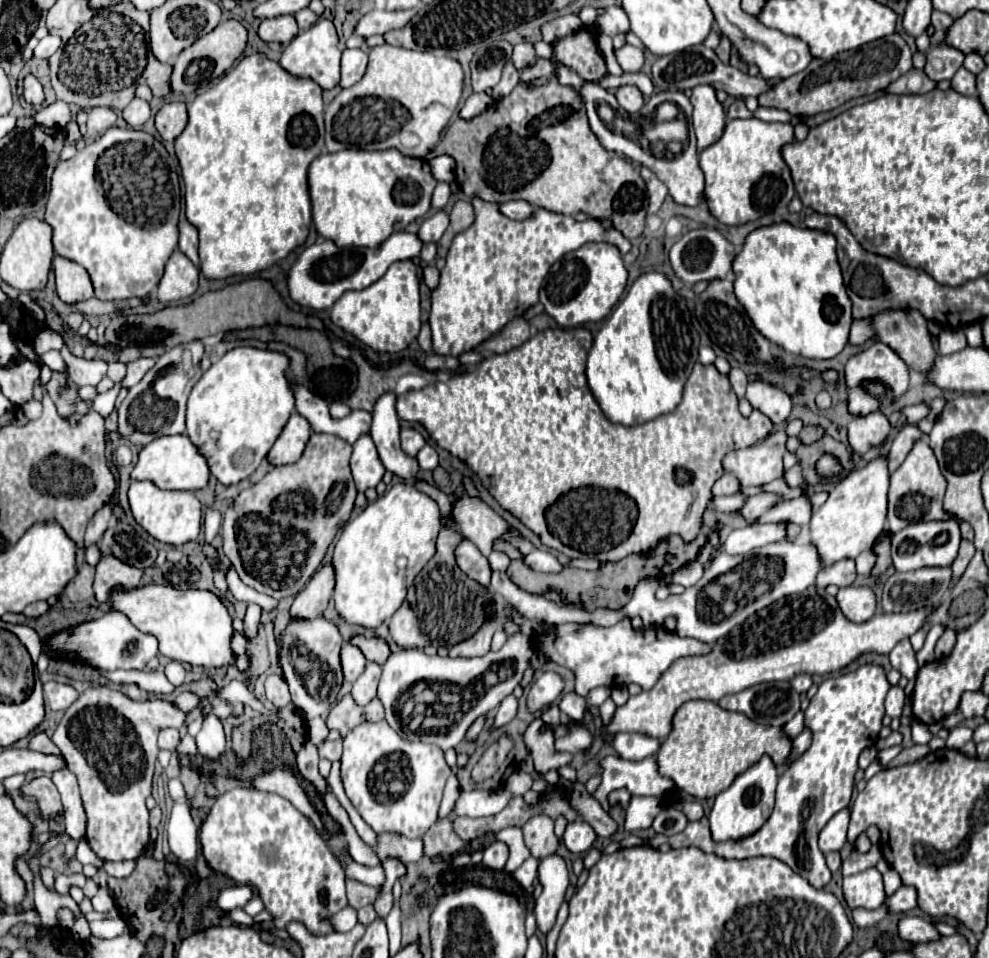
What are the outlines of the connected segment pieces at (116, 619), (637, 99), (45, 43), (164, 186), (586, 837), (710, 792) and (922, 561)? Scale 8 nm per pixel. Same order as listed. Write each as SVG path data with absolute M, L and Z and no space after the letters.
M109 610L103 618L93 620L93 622L85 622L81 626L75 626L71 630L63 630L55 636L51 636L47 640L47 646L53 648L57 654L77 654L83 660L91 662L93 666L105 668L105 670L131 670L131 668L145 668L147 662L151 658L157 656L157 638L153 638L153 634L145 634L141 630L137 630L129 618L125 618L125 614L117 612L117 610Z
M619 86L617 88L617 102L621 108L625 108L629 114L639 112L644 105L644 97L637 86Z
M49 34L49 36L45 36L45 38L37 44L37 48L35 48L35 58L51 58L51 56L59 50L59 46L61 46L61 38Z
M109 128L99 140L79 150L71 160L59 162L49 190L45 222L53 228L53 248L59 256L81 264L93 282L99 300L143 298L157 288L165 262L177 246L179 178L167 166L167 150L153 136L139 130Z
M577 820L577 822L571 822L567 826L565 836L563 836L563 844L573 854L583 854L583 852L591 850L595 838L597 838L595 830L585 820Z
M691 700L677 710L673 730L659 748L657 764L659 772L673 778L681 792L703 800L715 798L721 790L727 790L733 784L733 778L749 770L749 766L759 762L763 754L771 756L775 766L785 766L791 748L793 742L783 728L757 724L745 714L723 710L717 702Z
M955 520L909 524L905 530L893 534L893 538L891 538L893 566L897 572L913 572L919 568L929 568L929 566L947 568L957 558L959 544L961 544L961 532L959 532L959 524Z

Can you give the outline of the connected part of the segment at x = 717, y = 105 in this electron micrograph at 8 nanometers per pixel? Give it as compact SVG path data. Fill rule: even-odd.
M711 86L693 88L691 104L693 104L693 128L697 136L697 152L701 152L709 148L713 142L717 142L725 132L727 112L723 104L715 98L715 90Z

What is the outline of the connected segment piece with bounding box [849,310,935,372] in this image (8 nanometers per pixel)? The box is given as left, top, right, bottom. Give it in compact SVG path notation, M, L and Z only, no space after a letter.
M885 310L885 314L877 314L877 318L855 320L851 326L849 342L863 344L867 340L885 342L911 370L917 370L917 372L925 372L935 358L935 350L927 330L927 318L919 310Z

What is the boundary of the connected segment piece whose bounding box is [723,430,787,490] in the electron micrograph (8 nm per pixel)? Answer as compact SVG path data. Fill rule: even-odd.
M783 430L773 432L755 446L729 452L723 460L723 468L741 480L743 490L767 484L783 476L785 442L787 434Z

